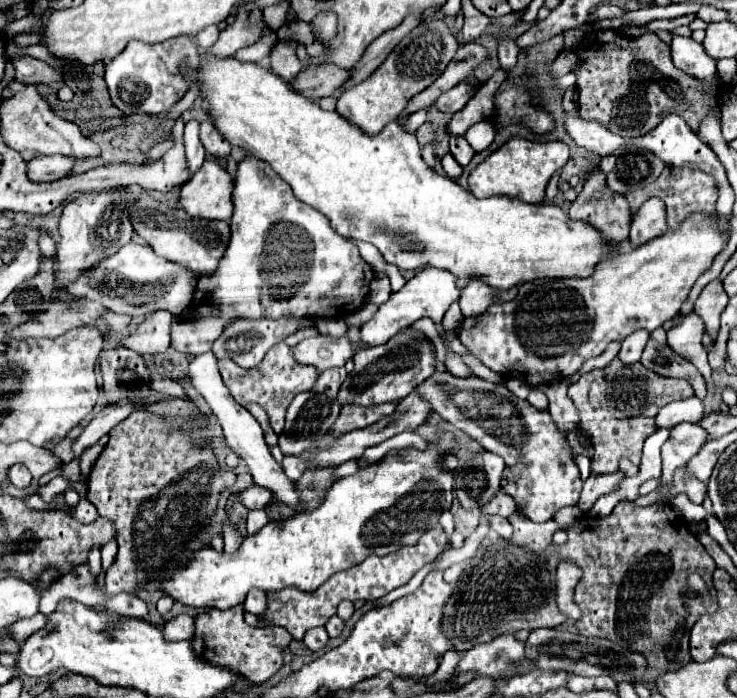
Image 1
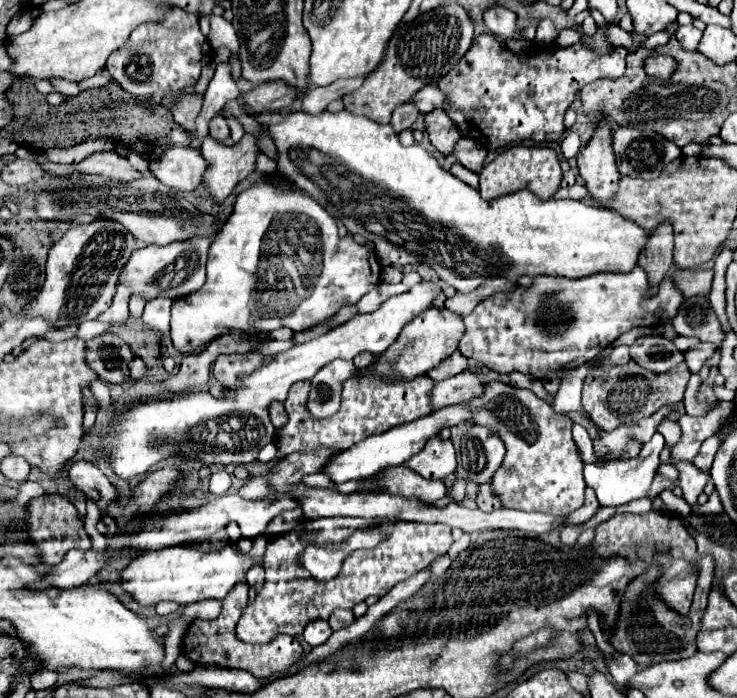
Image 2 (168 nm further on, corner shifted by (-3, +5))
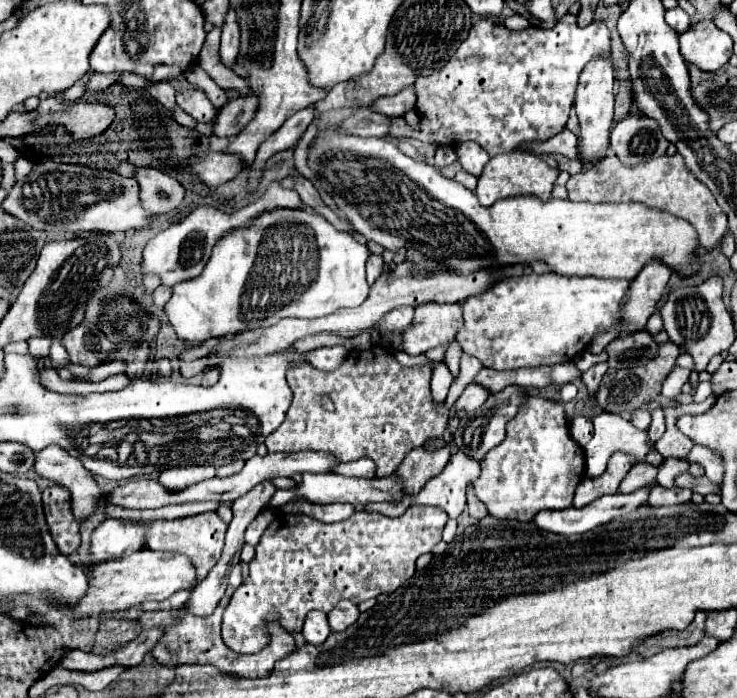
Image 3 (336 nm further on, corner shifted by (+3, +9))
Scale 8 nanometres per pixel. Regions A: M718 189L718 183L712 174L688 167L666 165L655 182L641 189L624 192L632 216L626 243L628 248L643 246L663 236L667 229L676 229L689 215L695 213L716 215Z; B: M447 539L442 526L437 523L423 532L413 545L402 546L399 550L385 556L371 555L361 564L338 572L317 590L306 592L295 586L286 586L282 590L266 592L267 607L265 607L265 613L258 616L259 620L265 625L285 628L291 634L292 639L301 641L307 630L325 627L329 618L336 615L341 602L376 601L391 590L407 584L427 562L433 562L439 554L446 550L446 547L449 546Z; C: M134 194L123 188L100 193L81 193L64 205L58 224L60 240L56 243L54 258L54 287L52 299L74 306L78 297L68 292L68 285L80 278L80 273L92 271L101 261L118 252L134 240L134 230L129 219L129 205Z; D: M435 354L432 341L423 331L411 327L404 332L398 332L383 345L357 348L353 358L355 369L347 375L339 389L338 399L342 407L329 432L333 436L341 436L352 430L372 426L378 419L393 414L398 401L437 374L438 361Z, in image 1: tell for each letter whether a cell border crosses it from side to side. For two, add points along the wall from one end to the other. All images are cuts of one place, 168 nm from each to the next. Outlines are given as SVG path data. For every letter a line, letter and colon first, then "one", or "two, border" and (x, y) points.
A: two, border (633, 217), (648, 198), (656, 197), (664, 203), (665, 220), (668, 228)
B: one
C: one
D: two, border (397, 402), (389, 401), (369, 406), (361, 406), (355, 403), (344, 403), (342, 405)

